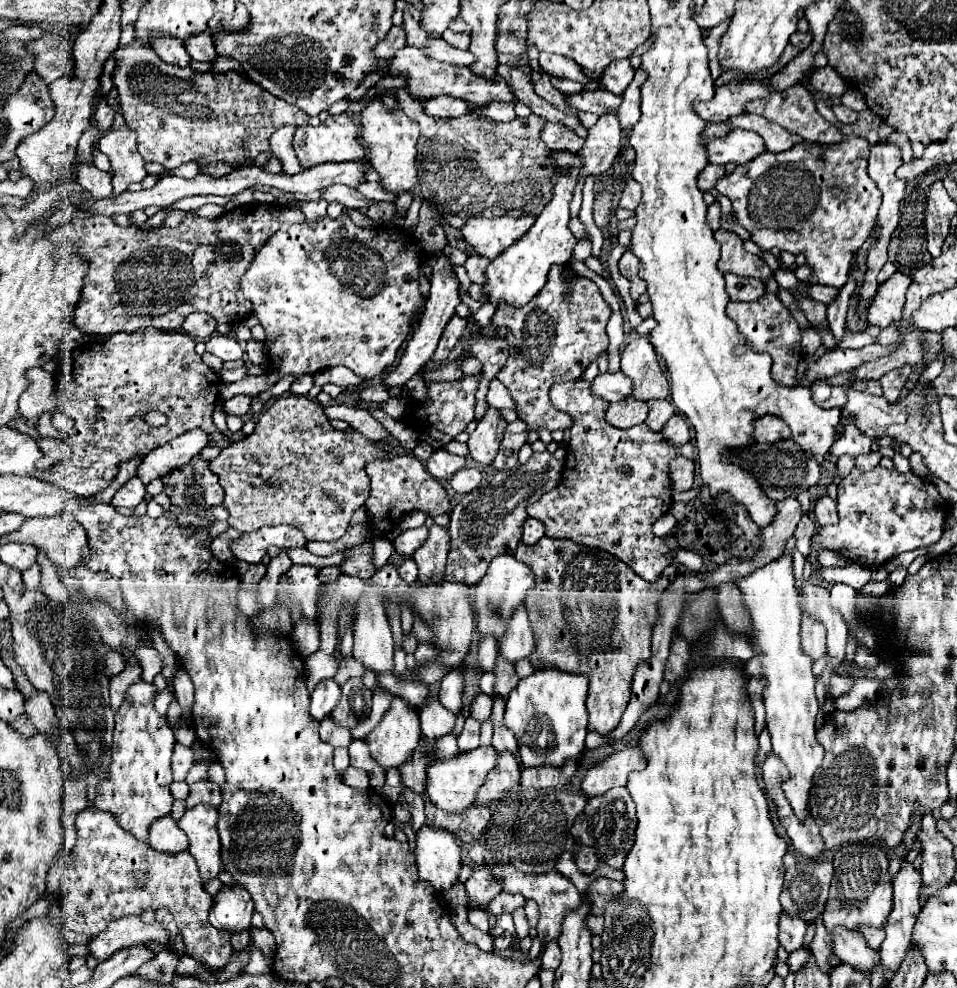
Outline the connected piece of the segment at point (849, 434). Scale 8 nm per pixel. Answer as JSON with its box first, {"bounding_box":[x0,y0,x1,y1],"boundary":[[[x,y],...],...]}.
{"bounding_box":[831,418,871,456],"boundary":[[[845,418],[845,432],[831,446],[831,452],[833,452],[833,456],[841,456],[841,454],[851,454],[851,456],[869,454],[871,452],[871,438],[867,438],[863,432],[859,432],[859,428],[855,426],[853,418]]]}

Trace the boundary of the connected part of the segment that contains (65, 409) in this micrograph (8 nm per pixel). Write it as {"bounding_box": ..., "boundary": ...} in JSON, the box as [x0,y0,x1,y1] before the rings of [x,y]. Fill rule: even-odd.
{"bounding_box":[31,328,225,496],"boundary":[[[143,328],[131,334],[113,334],[107,342],[87,342],[67,352],[55,374],[55,388],[59,396],[55,412],[41,414],[37,420],[37,432],[63,440],[71,448],[71,458],[51,466],[49,470],[37,470],[31,476],[39,476],[43,482],[77,496],[93,496],[109,486],[117,474],[119,462],[125,462],[141,452],[151,452],[153,448],[193,428],[203,426],[203,430],[207,430],[211,436],[211,444],[221,446],[225,434],[217,430],[211,418],[215,400],[219,398],[221,378],[195,354],[195,344],[195,338],[185,332],[159,332],[155,328]],[[139,410],[159,410],[169,416],[169,422],[161,428],[149,428],[145,420],[137,418]]]}

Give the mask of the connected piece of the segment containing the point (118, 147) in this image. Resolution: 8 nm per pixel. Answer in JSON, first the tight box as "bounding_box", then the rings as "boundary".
{"bounding_box":[99,124,147,192],"boundary":[[[127,124],[107,132],[99,140],[99,150],[105,152],[113,166],[113,188],[115,192],[127,190],[129,184],[141,182],[147,176],[145,160],[137,152],[137,136]]]}

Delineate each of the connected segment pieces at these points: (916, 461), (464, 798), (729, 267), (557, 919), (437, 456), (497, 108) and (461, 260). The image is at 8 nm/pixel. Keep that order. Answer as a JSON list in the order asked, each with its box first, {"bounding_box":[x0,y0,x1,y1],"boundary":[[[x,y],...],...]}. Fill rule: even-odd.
[{"bounding_box":[910,453,929,478],"boundary":[[[912,453],[910,458],[911,471],[919,477],[926,478],[929,474],[927,467],[923,464],[919,453]]]},{"bounding_box":[427,746,497,812],"boundary":[[[493,746],[489,748],[477,748],[475,752],[463,752],[455,758],[439,760],[435,764],[427,766],[427,796],[429,802],[435,804],[437,808],[443,808],[445,812],[463,812],[465,808],[471,806],[471,802],[477,796],[477,790],[485,784],[485,778],[489,770],[495,766],[497,752]]]},{"bounding_box":[715,230,773,280],"boundary":[[[717,230],[715,240],[721,244],[721,258],[719,258],[719,270],[733,272],[737,276],[751,276],[759,280],[773,278],[771,268],[763,262],[763,258],[749,254],[743,248],[743,240],[727,230]]]},{"bounding_box":[489,864,583,944],"boundary":[[[493,864],[489,866],[491,872],[495,876],[499,876],[503,880],[503,890],[505,892],[519,892],[525,898],[537,902],[539,906],[539,924],[537,924],[537,936],[543,944],[557,940],[559,938],[559,924],[563,924],[563,916],[567,912],[571,912],[571,908],[579,906],[579,900],[583,900],[583,896],[579,894],[579,890],[573,886],[573,882],[569,878],[565,878],[563,874],[559,874],[557,870],[545,872],[545,874],[523,874],[519,872],[515,866],[511,864]]]},{"bounding_box":[427,448,465,480],"boundary":[[[445,448],[435,450],[427,460],[427,470],[437,480],[449,480],[461,468],[465,468],[465,458],[449,454]]]},{"bounding_box":[469,102,517,122],"boundary":[[[491,102],[487,106],[469,106],[471,112],[479,114],[479,116],[485,116],[489,120],[495,120],[495,122],[509,122],[513,120],[517,114],[513,110],[513,102],[511,104],[503,104],[503,102]]]},{"bounding_box":[443,244,468,265],"boundary":[[[449,244],[444,248],[443,252],[446,255],[450,255],[450,260],[453,265],[463,265],[468,258],[468,255],[465,252],[454,248]]]}]

